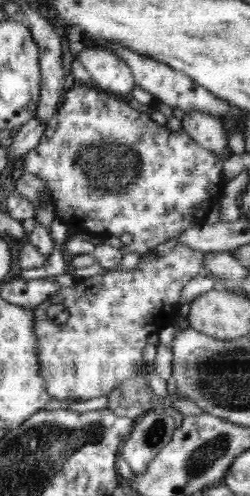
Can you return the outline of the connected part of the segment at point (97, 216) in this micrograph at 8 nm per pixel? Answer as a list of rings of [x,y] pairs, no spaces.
[[[74,83],[67,88],[65,101],[58,108],[57,113],[51,118],[51,121],[45,127],[43,137],[39,143],[27,155],[20,160],[24,170],[43,178],[47,182],[48,193],[55,201],[55,214],[61,221],[68,226],[68,229],[79,231],[84,235],[97,236],[119,236],[122,233],[130,233],[133,236],[132,244],[125,246],[122,251],[126,253],[136,253],[139,255],[147,254],[157,245],[165,243],[167,239],[179,235],[187,228],[199,227],[207,220],[207,215],[211,207],[220,201],[220,193],[227,181],[223,176],[223,163],[232,156],[230,148],[225,153],[213,153],[209,149],[201,147],[193,138],[183,129],[172,131],[167,125],[159,125],[151,116],[145,112],[139,112],[128,104],[127,99],[120,98],[117,95],[108,94],[106,91],[92,86],[91,84]]]

